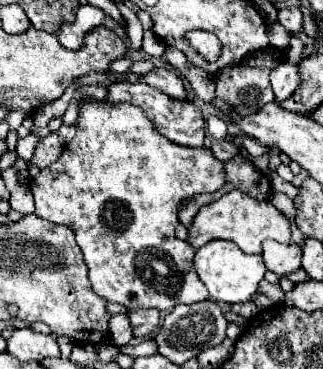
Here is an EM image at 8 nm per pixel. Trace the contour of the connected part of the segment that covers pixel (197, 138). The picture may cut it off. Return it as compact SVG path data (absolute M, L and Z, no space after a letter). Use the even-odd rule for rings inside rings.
M113 83L113 85L109 85L109 97L105 101L109 101L109 103L129 101L129 103L139 105L145 111L145 115L155 123L157 131L161 135L165 135L167 139L171 139L173 143L187 145L187 147L201 147L203 145L205 121L203 121L201 109L193 101L169 99L167 95L163 95L163 91L157 91L157 89L149 87L147 83Z

